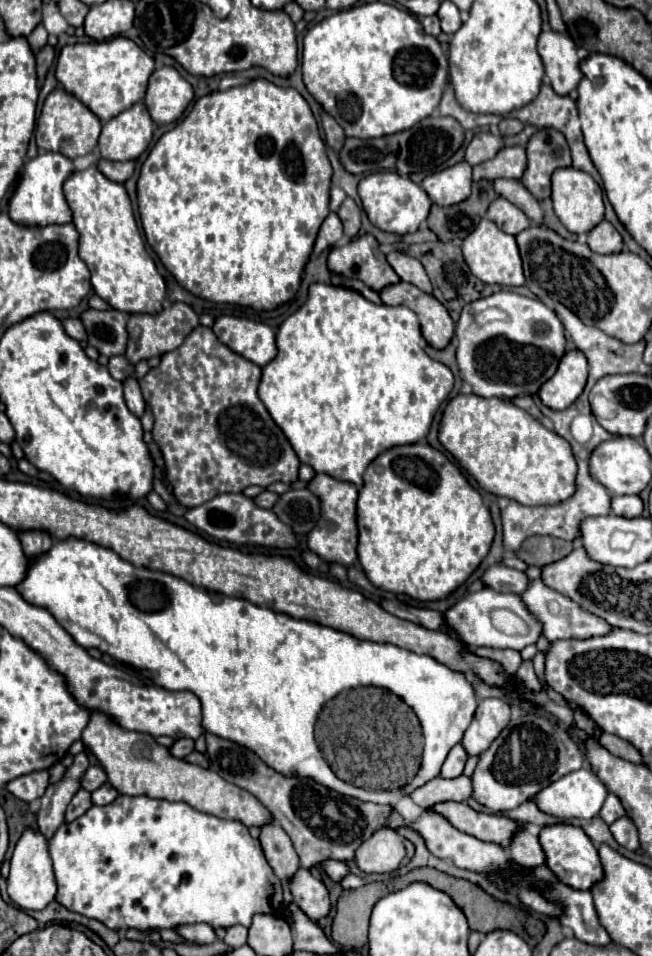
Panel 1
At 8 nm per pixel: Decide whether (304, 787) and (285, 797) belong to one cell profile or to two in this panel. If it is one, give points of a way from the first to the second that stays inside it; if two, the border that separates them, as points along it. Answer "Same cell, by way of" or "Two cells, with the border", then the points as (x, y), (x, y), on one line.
Same cell, by way of (289, 782)

